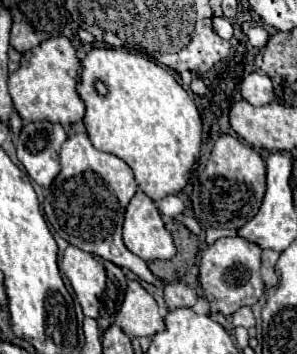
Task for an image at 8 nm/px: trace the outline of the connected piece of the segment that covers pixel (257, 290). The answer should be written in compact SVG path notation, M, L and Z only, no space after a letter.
M243 237L217 239L213 245L209 245L201 255L199 273L203 293L209 299L211 311L219 311L225 317L233 315L245 305L255 305L265 291L265 285L261 281L261 249L251 241L245 241Z

